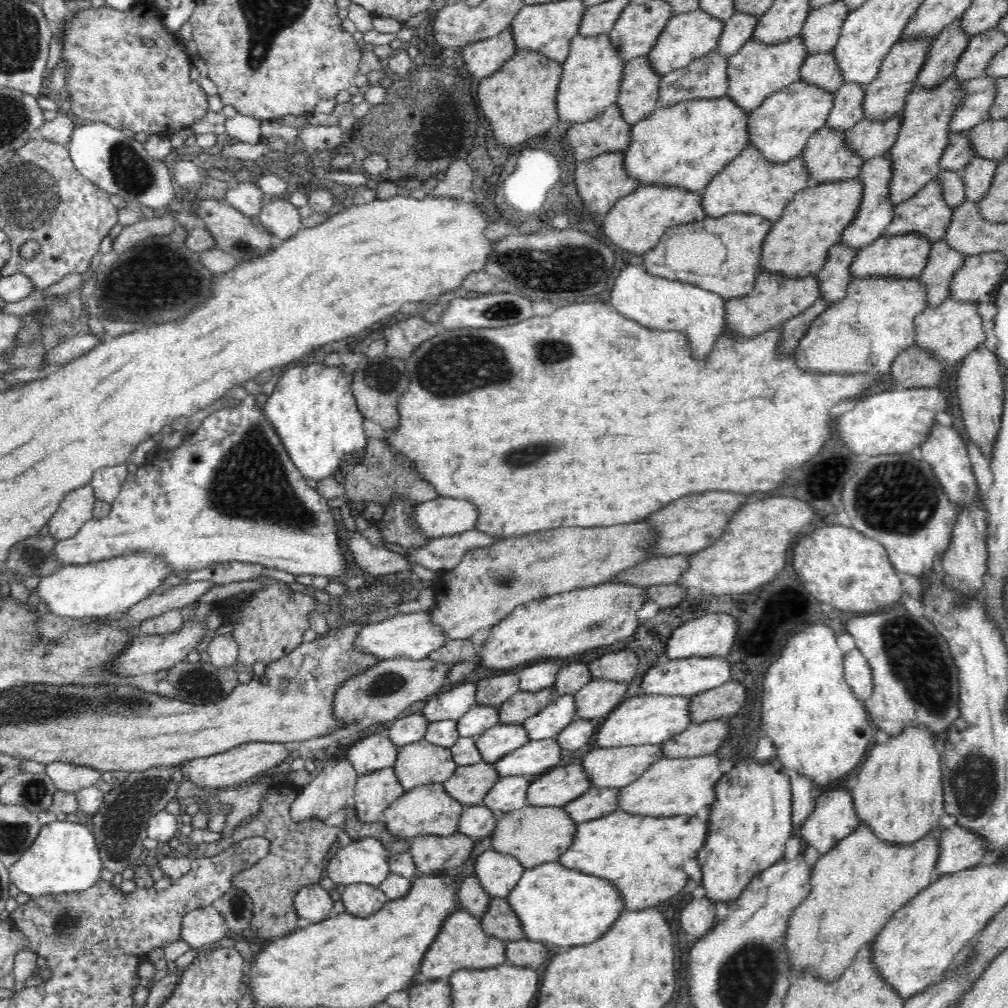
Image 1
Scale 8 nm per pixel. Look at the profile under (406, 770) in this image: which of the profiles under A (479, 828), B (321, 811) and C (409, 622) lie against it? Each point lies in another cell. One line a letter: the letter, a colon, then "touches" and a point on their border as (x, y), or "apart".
A: apart
B: apart
C: apart

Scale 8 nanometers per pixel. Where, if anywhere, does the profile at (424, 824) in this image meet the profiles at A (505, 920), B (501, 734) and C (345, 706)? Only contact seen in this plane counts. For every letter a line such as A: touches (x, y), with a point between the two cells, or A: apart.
A: apart
B: apart
C: apart

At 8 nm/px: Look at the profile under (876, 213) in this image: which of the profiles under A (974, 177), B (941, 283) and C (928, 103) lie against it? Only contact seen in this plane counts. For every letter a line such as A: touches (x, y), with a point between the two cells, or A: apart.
A: apart
B: apart
C: touches (889, 179)

